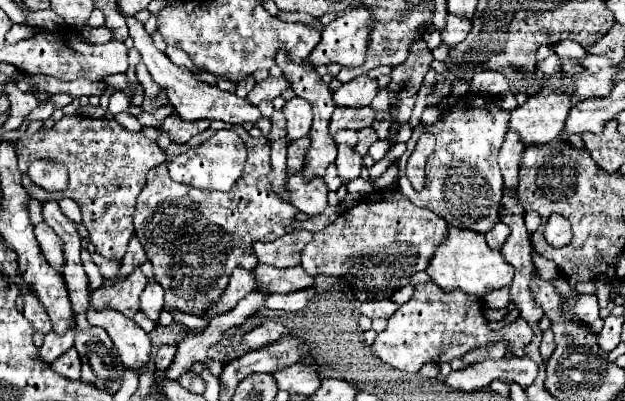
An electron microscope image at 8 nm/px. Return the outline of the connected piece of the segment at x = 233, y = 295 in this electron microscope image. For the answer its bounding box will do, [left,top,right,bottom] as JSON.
[203,268,257,318]

